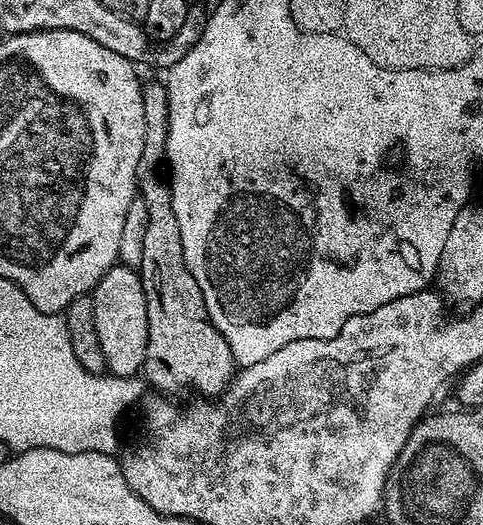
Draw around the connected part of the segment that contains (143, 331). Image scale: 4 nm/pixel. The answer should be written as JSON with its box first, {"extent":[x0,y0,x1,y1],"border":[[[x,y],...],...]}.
{"extent":[91,264,147,378],"border":[[[115,264],[101,277],[91,297],[106,371],[115,378],[140,375],[147,356],[147,296],[143,296],[140,273],[134,267]]]}

